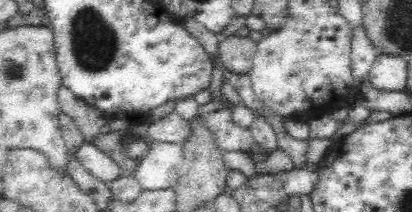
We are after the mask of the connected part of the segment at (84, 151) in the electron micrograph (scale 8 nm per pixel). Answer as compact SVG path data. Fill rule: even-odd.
M82 142L74 150L74 159L87 173L104 183L118 179L122 172L111 158L108 158L98 146Z

